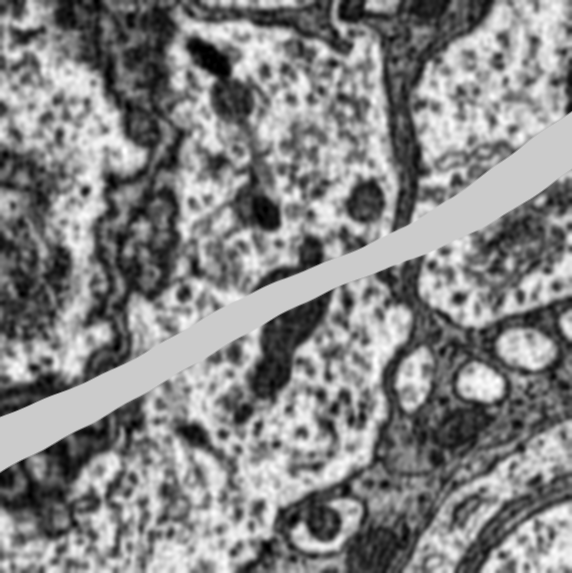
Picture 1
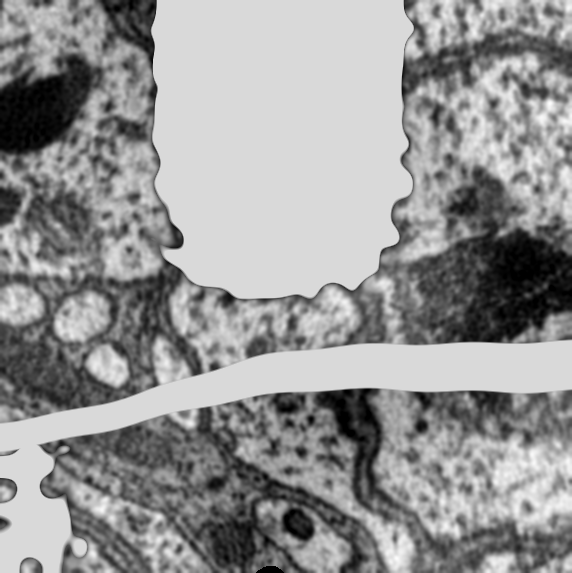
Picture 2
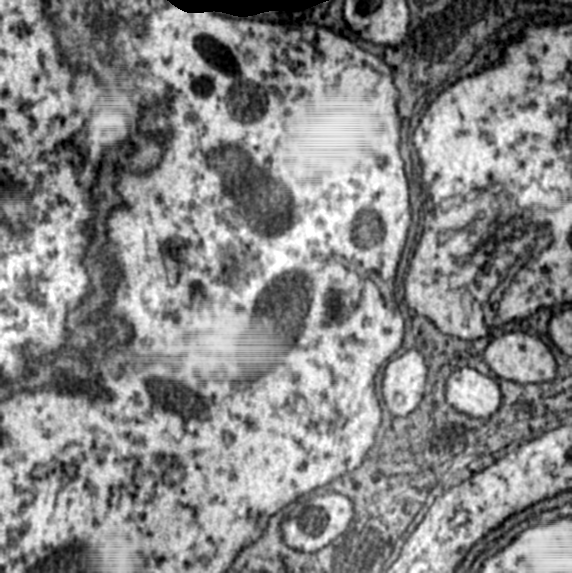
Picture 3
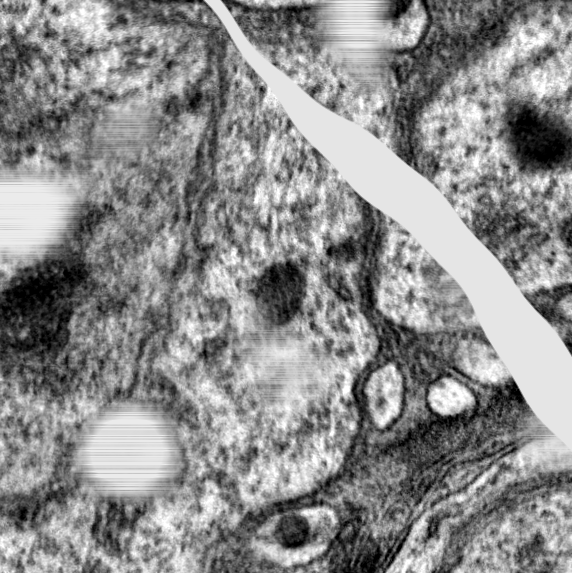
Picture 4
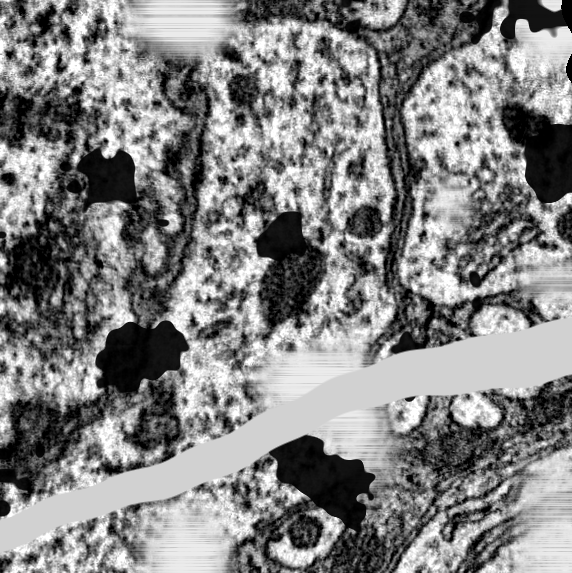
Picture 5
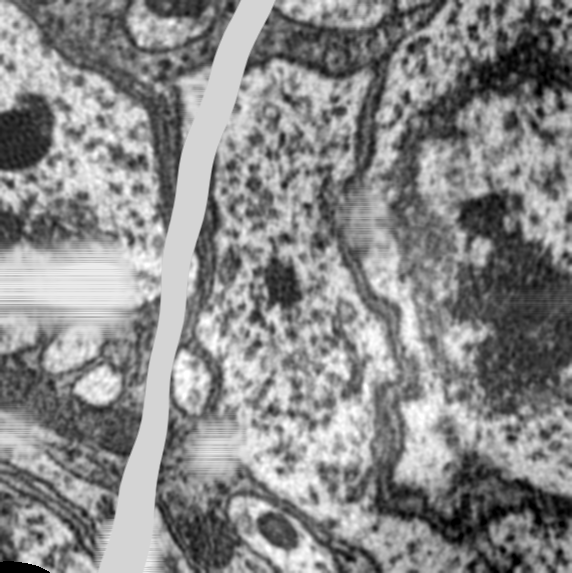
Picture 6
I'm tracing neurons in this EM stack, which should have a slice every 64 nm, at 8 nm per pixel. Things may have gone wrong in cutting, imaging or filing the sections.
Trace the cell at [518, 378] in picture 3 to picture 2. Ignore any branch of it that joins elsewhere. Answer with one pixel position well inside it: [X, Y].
[83, 315]

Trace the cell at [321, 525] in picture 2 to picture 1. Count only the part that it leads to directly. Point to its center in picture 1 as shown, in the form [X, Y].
[324, 529]

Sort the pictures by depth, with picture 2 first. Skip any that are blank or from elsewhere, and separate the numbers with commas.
2, 6, 4, 5, 1, 3

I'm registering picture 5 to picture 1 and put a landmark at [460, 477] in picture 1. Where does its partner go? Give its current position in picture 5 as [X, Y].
[453, 496]

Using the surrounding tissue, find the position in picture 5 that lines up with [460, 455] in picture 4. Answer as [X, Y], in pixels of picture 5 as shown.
[481, 462]

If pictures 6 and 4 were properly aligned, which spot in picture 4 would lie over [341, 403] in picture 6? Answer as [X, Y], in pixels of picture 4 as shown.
[230, 396]

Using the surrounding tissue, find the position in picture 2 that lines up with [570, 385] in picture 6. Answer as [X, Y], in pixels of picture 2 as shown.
[551, 329]

